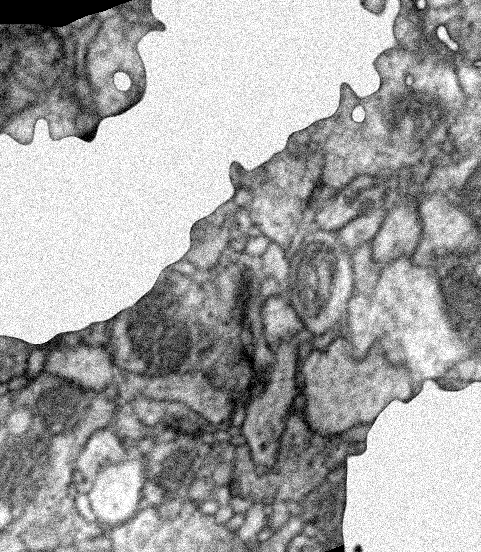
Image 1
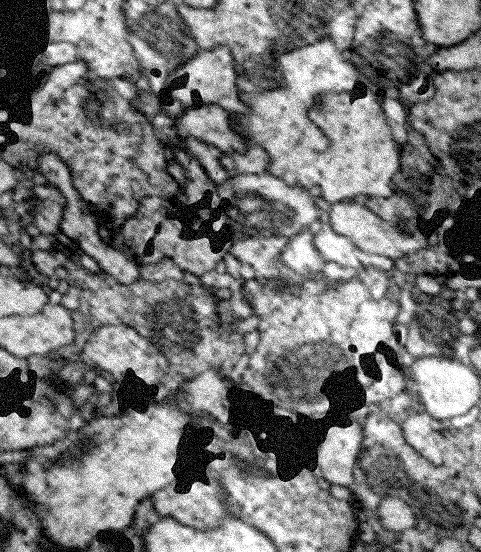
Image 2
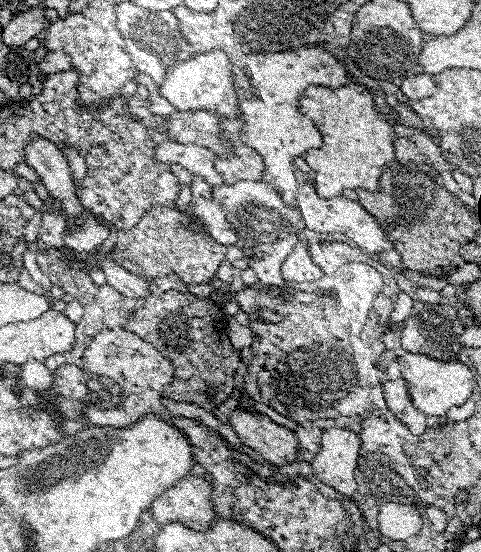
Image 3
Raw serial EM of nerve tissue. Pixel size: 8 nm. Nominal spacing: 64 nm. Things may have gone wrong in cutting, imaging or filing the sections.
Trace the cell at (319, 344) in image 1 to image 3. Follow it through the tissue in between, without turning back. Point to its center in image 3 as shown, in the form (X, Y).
(319, 216)

